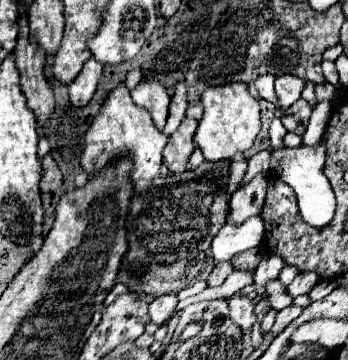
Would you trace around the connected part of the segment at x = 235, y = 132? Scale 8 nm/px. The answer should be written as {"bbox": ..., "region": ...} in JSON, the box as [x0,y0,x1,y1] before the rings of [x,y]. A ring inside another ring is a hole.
{"bbox":[194,82,260,160],"region":[[[232,82],[224,86],[212,86],[202,94],[204,116],[198,122],[198,130],[194,134],[196,146],[202,150],[206,160],[232,160],[238,152],[244,152],[252,146],[256,134],[260,132],[260,104],[254,96],[250,96],[248,86],[244,82]]]}

